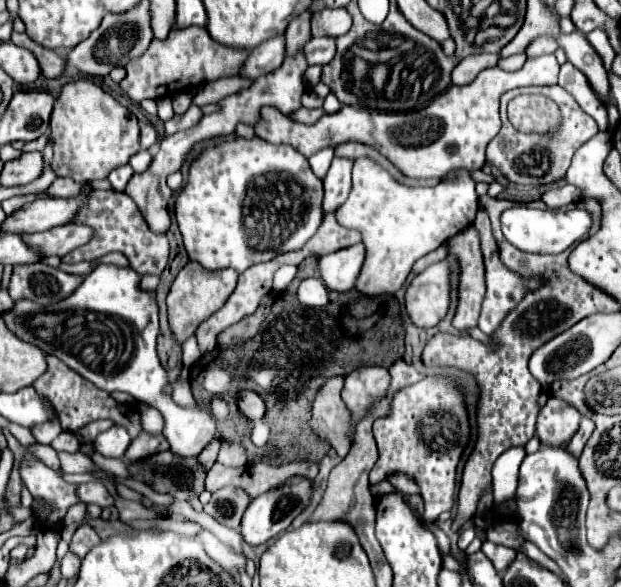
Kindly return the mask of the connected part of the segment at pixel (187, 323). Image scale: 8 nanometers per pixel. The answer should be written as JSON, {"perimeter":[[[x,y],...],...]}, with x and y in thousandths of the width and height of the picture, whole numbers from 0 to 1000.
{"perimeter":[[[306,445],[280,475],[274,499],[271,499],[271,550],[274,550],[274,564],[280,571],[280,578],[287,584],[296,584],[303,574],[312,571],[312,564],[319,560],[319,554],[325,547],[332,547],[332,540],[338,540],[345,530],[351,530],[364,509],[370,506],[370,499],[377,496],[383,479],[383,465],[377,458],[357,458],[357,462],[335,462],[325,451]]]}

